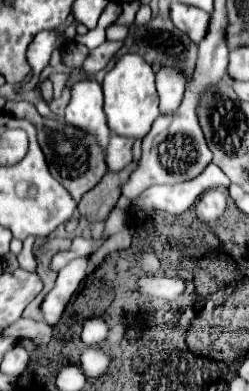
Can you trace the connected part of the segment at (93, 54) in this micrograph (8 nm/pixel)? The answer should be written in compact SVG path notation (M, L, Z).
M104 41L100 47L92 49L82 65L82 75L92 77L98 71L102 71L108 65L108 61L114 57L114 53L116 53L116 41Z

